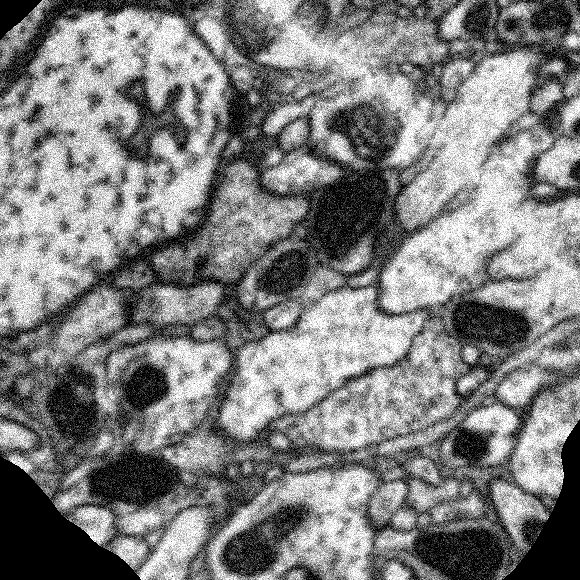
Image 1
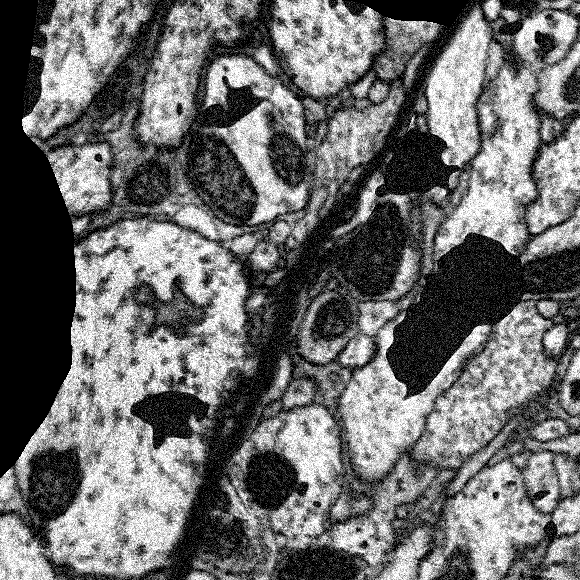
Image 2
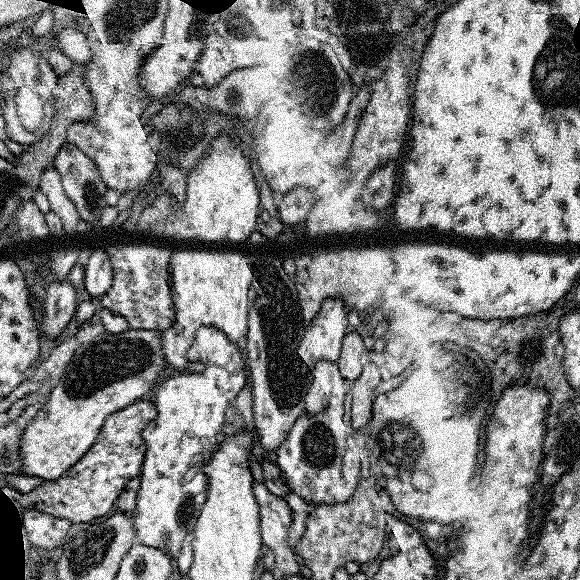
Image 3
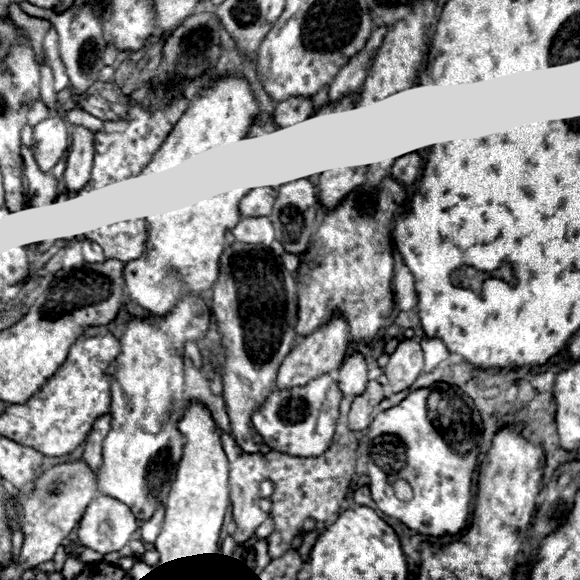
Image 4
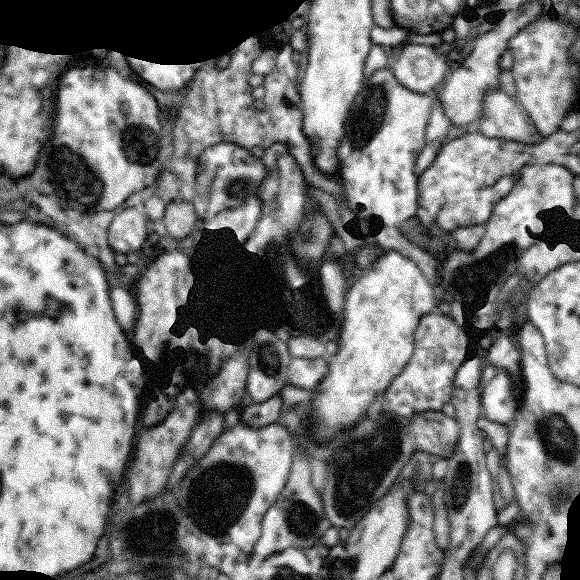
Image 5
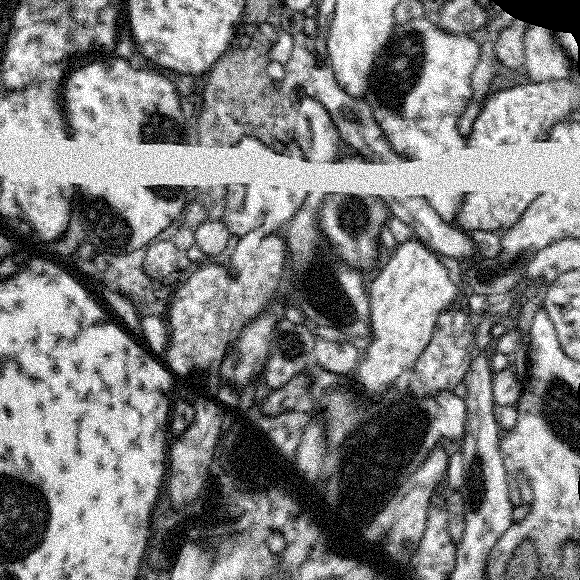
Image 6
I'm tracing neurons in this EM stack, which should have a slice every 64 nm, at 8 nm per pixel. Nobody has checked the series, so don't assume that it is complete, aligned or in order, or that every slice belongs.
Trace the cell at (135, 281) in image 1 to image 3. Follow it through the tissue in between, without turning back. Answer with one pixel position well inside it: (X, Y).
(379, 190)

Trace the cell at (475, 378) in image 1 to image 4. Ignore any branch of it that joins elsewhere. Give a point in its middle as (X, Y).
(77, 171)

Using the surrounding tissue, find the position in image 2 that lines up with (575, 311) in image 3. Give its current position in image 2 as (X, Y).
(93, 214)

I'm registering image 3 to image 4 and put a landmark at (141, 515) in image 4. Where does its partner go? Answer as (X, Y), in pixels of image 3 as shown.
(171, 558)

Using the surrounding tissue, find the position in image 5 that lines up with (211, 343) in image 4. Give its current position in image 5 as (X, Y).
(315, 248)

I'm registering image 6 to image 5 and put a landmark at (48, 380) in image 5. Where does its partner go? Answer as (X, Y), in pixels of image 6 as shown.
(108, 388)

